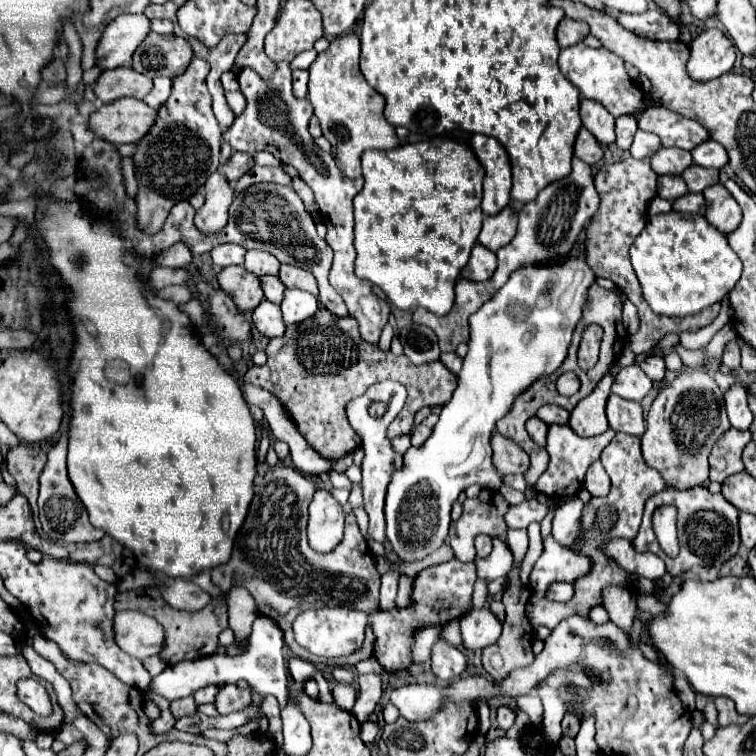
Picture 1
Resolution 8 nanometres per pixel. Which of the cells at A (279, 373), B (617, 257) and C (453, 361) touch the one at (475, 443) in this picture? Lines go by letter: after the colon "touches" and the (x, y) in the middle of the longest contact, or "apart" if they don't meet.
A: touches (453, 391)
B: touches (590, 268)
C: touches (461, 366)

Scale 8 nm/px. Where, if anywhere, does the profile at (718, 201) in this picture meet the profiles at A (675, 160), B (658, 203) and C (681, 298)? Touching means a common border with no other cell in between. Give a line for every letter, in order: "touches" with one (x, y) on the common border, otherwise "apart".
A: apart
B: apart
C: touches (713, 226)

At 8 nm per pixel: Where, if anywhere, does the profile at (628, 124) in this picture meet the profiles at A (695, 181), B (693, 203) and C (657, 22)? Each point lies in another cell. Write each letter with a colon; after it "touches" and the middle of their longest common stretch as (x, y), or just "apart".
A: apart
B: apart
C: apart

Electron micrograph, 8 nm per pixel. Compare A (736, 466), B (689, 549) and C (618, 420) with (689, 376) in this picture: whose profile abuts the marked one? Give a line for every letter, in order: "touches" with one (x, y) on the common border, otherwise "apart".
A: touches (710, 452)
B: touches (686, 488)
C: touches (645, 428)

